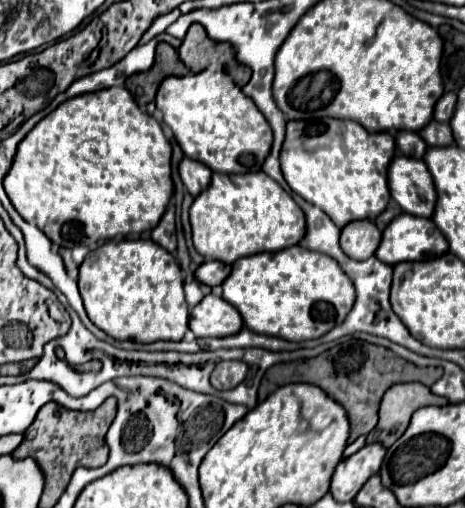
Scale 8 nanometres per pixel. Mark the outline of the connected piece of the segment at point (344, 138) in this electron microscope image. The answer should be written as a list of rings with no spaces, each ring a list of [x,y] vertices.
[[[288,120],[280,166],[288,186],[306,202],[324,210],[342,228],[352,220],[374,220],[386,208],[390,200],[386,172],[394,152],[396,144],[392,134],[370,134],[354,120]]]

